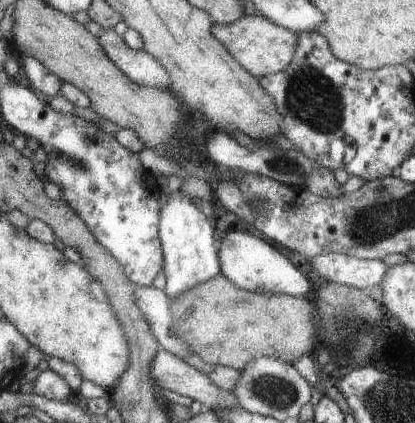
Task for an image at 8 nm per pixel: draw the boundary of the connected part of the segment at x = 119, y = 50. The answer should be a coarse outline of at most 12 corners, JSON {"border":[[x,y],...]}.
{"border":[[114,29],[98,37],[109,57],[142,86],[171,90],[154,55],[133,49]]}

